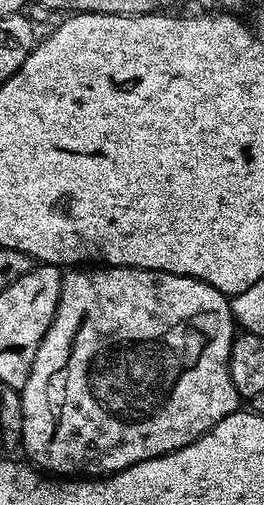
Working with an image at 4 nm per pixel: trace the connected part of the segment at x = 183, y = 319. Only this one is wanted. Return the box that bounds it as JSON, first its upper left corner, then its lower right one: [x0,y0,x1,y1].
[21,266,241,476]

